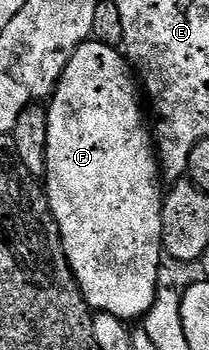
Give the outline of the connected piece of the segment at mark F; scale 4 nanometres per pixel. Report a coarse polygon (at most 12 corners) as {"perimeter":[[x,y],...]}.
{"perimeter":[[119,48],[72,53],[44,190],[91,312],[141,320],[164,187]]}

